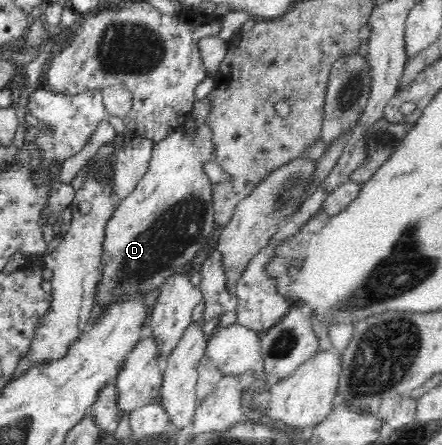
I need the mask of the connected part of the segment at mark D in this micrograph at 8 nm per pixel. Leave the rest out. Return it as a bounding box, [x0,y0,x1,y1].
[89,99,215,326]

